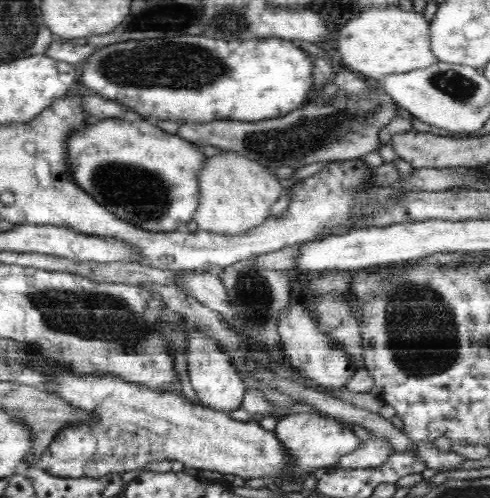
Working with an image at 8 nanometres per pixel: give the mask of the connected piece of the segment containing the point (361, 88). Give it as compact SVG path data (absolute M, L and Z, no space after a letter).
M343 68L339 70L334 76L331 82L334 82L336 86L338 86L339 90L335 94L333 103L330 101L329 103L324 103L323 105L318 105L318 103L309 102L308 104L300 107L299 109L292 110L292 112L288 112L288 114L284 114L284 116L280 116L280 118L268 118L268 120L256 120L256 122L244 122L240 121L232 121L232 120L214 120L210 122L203 122L198 124L198 122L191 122L188 124L180 124L179 129L177 130L177 134L179 137L186 138L186 140L194 143L197 147L200 146L217 146L218 148L223 148L224 150L233 150L236 151L236 154L245 155L250 159L255 159L256 162L259 162L264 168L277 169L280 166L288 166L288 168L302 168L302 166L310 166L310 164L314 164L314 162L336 162L336 161L346 161L350 159L359 159L361 156L366 156L366 154L372 154L372 152L379 152L380 148L382 148L382 144L380 143L380 138L378 134L380 134L380 130L382 128L386 128L396 116L398 116L398 104L396 104L392 97L389 96L388 93L384 92L384 89L377 88L376 84L374 84L374 80L371 77L367 77L366 75L362 75L356 71L352 71L348 68Z

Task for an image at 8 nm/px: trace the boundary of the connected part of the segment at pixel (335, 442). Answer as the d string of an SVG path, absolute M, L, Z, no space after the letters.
M318 413L285 415L278 419L273 432L276 433L276 440L280 441L280 445L284 445L284 452L288 453L288 470L290 472L286 477L289 477L291 473L289 456L292 456L296 462L296 476L302 478L302 474L306 474L310 470L314 472L314 470L322 470L324 467L336 464L343 454L350 454L362 443L348 425Z

